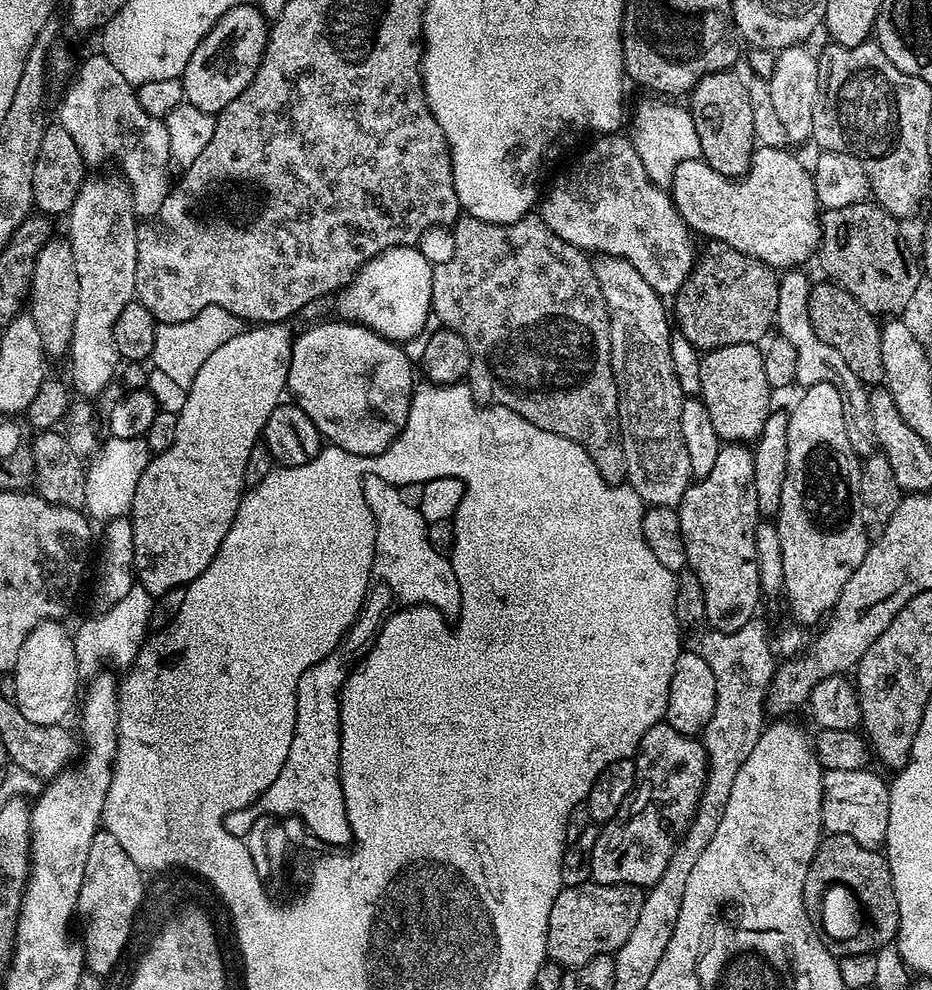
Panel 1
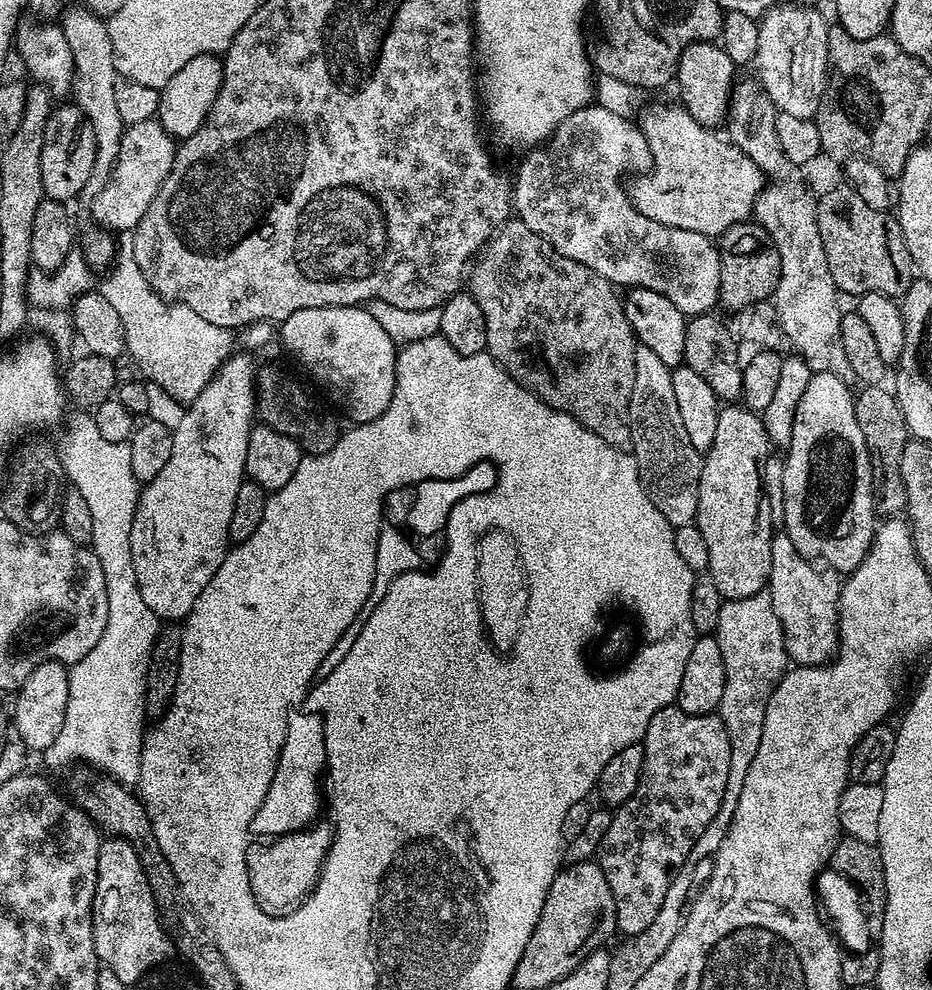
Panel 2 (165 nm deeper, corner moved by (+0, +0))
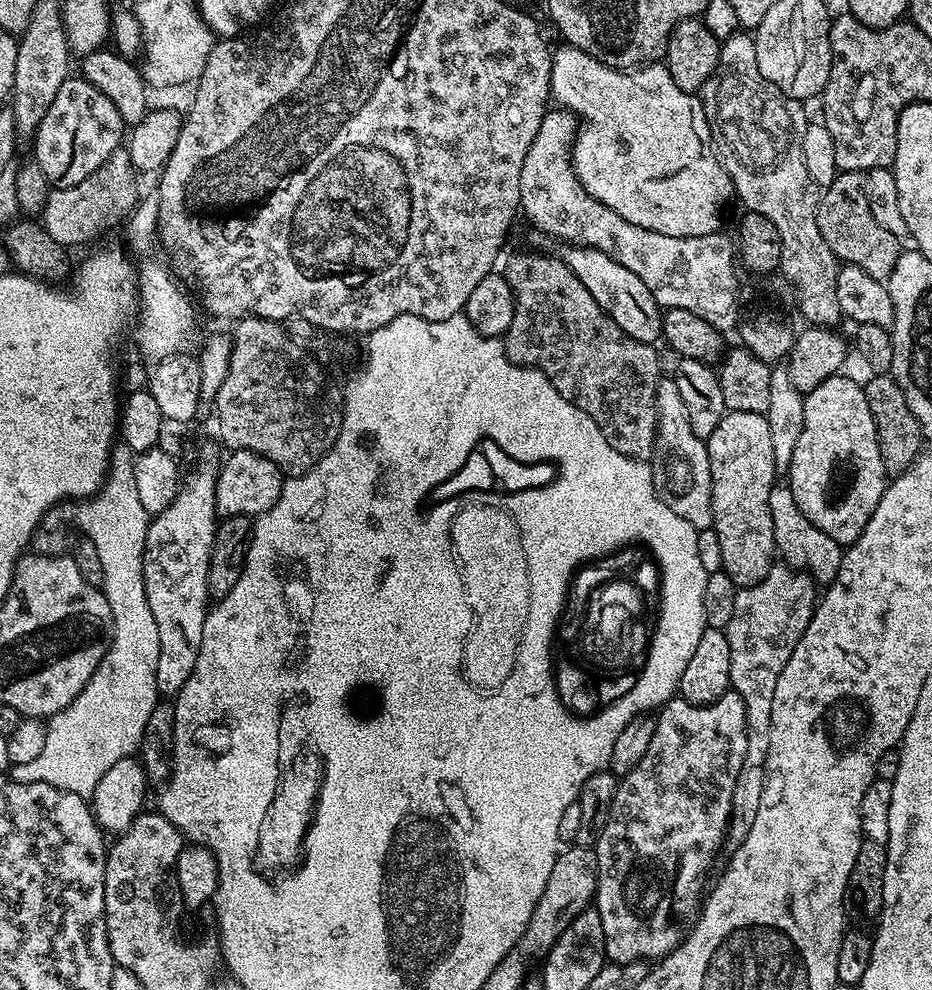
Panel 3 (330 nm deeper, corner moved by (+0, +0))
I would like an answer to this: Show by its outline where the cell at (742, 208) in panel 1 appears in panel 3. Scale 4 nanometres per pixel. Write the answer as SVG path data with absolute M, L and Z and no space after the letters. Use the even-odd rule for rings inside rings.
M560 46L560 49L557 47L552 53L552 91L550 96L555 103L556 100L560 103L557 105L561 109L571 112L573 116L582 121L576 138L572 142L572 165L578 174L578 182L582 182L585 190L595 200L602 202L602 206L610 206L610 210L614 210L614 214L622 214L622 218L626 218L626 222L634 222L634 226L642 226L642 230L670 234L670 238L694 238L721 231L720 223L724 220L724 207L730 202L733 203L734 200L732 180L721 166L720 157L712 143L712 131L704 113L701 97L680 90L674 84L671 74L668 73L667 67L663 63L653 62L631 70L621 70L606 66L602 62L598 62L598 58L590 58L590 54L577 48Z

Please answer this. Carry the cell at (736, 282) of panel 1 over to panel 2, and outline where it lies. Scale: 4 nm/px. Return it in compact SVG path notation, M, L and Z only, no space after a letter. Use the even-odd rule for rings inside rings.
M741 222L731 224L718 237L720 249L720 298L719 303L731 310L754 306L767 301L775 293L780 277L780 255L774 242L761 224Z

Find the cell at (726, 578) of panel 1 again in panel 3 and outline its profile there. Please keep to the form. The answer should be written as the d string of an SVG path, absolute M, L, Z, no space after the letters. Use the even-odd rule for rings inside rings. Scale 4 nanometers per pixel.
M725 411L722 422L707 440L710 458L710 482L712 483L712 528L718 534L722 545L722 571L736 583L737 589L749 588L772 568L777 559L774 542L774 522L770 522L770 490L778 483L778 473L774 462L774 446L770 442L770 422L762 413L742 413Z

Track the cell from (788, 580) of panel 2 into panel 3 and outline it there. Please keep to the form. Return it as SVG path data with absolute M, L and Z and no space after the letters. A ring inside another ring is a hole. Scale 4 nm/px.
M777 483L770 490L770 522L774 522L774 542L779 559L793 570L807 572L817 585L831 584L844 557L842 546L834 542L830 534L822 534L822 530L818 530L802 510L798 510L798 502L794 502L794 494L787 483Z

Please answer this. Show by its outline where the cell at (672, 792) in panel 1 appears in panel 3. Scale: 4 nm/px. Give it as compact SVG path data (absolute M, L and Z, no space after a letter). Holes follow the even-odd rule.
M729 690L726 694L722 694L722 698L718 698L718 702L713 704L691 704L686 699L673 698L655 713L655 717L654 739L646 749L642 762L638 762L638 766L634 766L630 774L619 777L617 793L614 794L613 804L609 808L608 820L595 845L598 858L598 886L594 906L598 914L602 914L605 957L614 964L633 964L639 960L659 962L684 941L685 933L668 932L668 923L672 920L673 912L685 926L691 925L702 907L701 896L705 891L704 875L711 870L712 859L715 858L720 844L722 848L725 843L734 798L734 782L738 782L738 770L742 770L742 762L746 758L746 706L740 695L734 691Z

